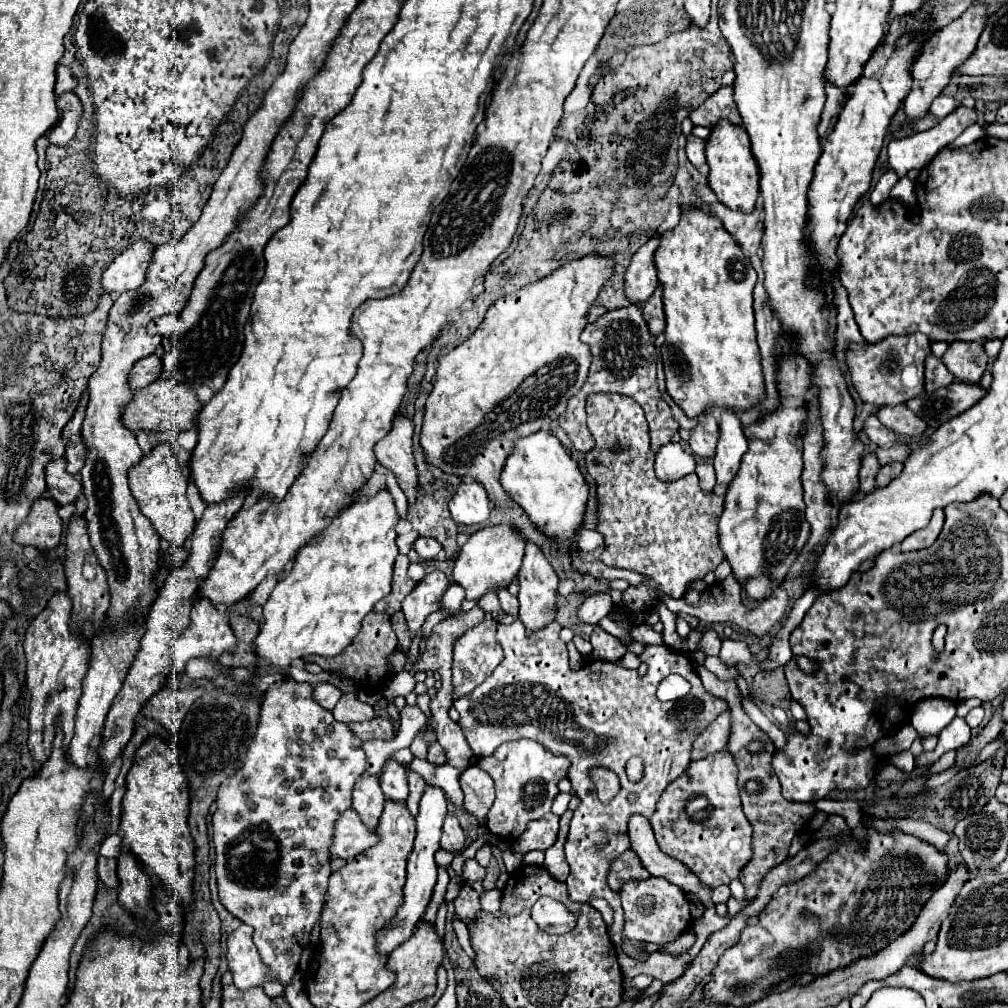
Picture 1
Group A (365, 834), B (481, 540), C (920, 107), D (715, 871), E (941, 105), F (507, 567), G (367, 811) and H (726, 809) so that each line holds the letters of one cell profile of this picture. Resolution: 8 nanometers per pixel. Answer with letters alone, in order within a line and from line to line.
A
B F
C
D H
E
G

